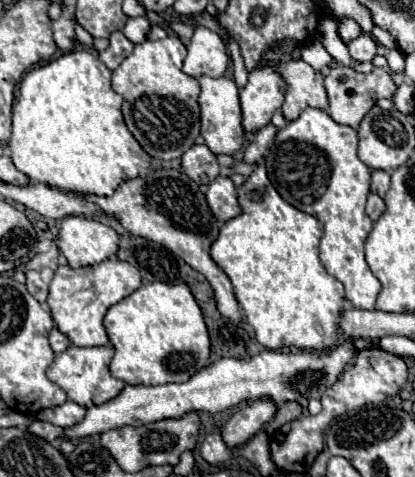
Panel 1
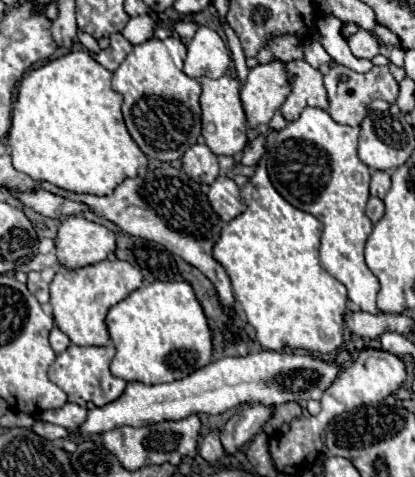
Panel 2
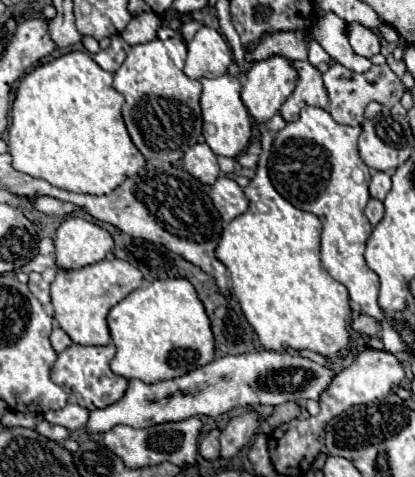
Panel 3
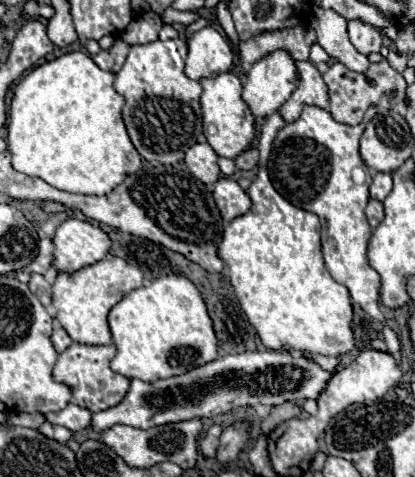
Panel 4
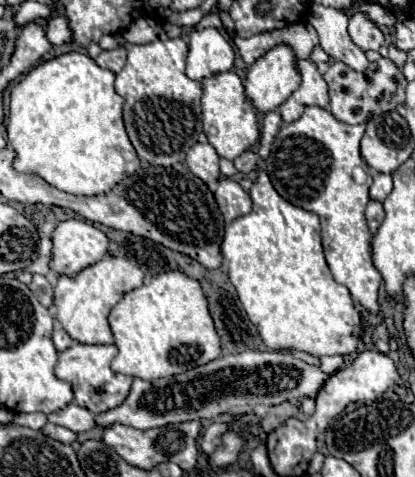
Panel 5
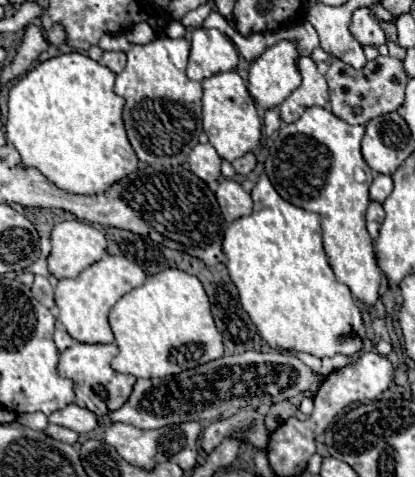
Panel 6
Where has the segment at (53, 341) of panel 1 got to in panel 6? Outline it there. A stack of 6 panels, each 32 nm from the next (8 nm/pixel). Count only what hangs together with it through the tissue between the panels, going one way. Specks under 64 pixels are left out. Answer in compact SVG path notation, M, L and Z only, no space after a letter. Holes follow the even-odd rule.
M58 322L56 326L56 332L54 332L54 342L56 342L56 348L62 352L66 348L70 348L74 344L74 338L64 330L64 326Z

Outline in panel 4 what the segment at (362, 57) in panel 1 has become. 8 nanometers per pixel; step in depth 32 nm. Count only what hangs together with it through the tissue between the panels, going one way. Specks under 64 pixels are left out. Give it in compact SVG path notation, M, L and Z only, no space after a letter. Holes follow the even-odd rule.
M354 18L348 22L348 34L350 34L350 42L362 52L362 54L370 54L370 52L380 52L382 48L382 32L378 28L374 28L372 24L362 22L360 18Z

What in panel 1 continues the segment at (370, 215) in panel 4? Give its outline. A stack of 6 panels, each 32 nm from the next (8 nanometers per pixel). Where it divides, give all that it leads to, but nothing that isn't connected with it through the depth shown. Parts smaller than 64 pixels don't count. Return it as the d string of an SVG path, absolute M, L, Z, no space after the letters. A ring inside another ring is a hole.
M370 194L368 196L368 204L366 204L366 214L370 216L370 220L376 222L384 214L384 210L386 210L384 200L380 196L376 196L376 194Z

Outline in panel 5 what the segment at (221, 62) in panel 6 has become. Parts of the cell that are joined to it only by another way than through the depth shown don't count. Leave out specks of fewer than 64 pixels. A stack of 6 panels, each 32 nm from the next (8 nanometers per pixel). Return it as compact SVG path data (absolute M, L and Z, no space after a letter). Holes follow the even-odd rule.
M216 28L194 30L190 34L190 52L186 60L186 76L202 80L234 68L236 52L232 42Z

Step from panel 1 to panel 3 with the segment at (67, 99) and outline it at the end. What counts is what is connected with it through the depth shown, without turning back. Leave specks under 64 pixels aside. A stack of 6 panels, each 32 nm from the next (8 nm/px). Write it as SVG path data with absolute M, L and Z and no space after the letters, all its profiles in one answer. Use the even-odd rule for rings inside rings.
M71 51L48 64L42 64L38 68L34 68L30 74L26 74L20 84L18 84L18 90L16 90L16 98L14 98L14 104L12 104L12 124L8 128L8 152L12 157L12 166L18 170L18 172L24 172L28 176L34 176L34 178L42 178L46 182L50 182L52 186L56 188L62 188L62 190L68 190L68 192L80 192L80 194L96 194L96 196L102 196L102 194L110 194L118 184L122 184L128 176L134 176L140 168L144 168L144 156L138 152L138 148L132 144L128 132L126 132L126 126L124 126L124 120L122 120L122 108L124 104L124 98L122 94L118 94L114 88L112 88L112 74L102 70L87 51Z

